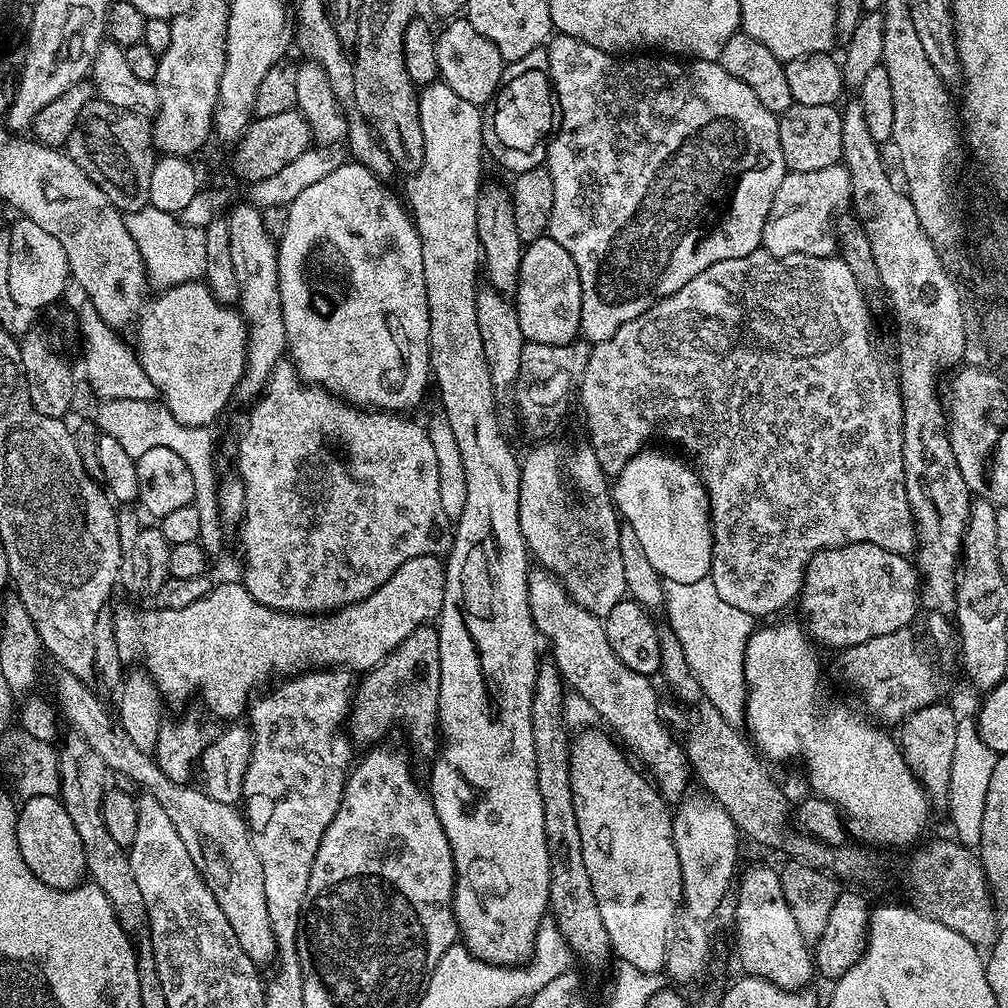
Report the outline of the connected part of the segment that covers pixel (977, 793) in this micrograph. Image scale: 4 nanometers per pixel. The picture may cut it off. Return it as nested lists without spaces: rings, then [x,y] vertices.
[[[958,719],[958,742],[954,742],[954,766],[951,767],[950,786],[948,787],[948,799],[946,807],[952,818],[952,828],[955,839],[973,850],[979,849],[982,838],[982,813],[986,811],[986,790],[990,790],[990,774],[994,774],[997,753],[982,742],[980,731],[976,729],[975,719]]]

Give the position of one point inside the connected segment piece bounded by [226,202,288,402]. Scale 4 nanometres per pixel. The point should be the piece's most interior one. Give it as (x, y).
(253, 252)

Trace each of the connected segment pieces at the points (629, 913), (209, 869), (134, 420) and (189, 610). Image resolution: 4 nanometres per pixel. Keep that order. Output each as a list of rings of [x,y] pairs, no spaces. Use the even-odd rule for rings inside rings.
[[[596,730],[581,731],[577,735],[580,737],[571,741],[568,754],[574,810],[582,838],[582,859],[586,861],[586,874],[590,874],[598,914],[602,914],[606,934],[610,934],[613,953],[639,972],[656,974],[665,967],[669,937],[678,920],[676,911],[681,911],[684,898],[682,866],[678,862],[678,850],[674,850],[672,833],[674,812],[655,783],[625,755],[621,745],[607,731],[592,731]]]
[[[62,667],[55,669],[52,688],[56,691],[55,703],[59,711],[72,723],[71,731],[86,741],[106,762],[113,773],[126,774],[141,789],[152,796],[182,837],[182,843],[194,858],[194,866],[204,877],[206,886],[214,894],[218,906],[222,906],[222,914],[226,914],[226,922],[238,934],[238,942],[242,950],[246,950],[246,958],[250,958],[258,966],[271,965],[276,959],[274,946],[274,930],[270,927],[270,918],[266,914],[266,890],[262,887],[262,862],[258,862],[258,854],[254,854],[254,846],[250,842],[248,821],[244,819],[241,809],[235,804],[214,802],[199,787],[191,783],[181,783],[170,778],[156,765],[149,753],[138,750],[130,738],[118,730],[117,723],[104,709],[104,704],[91,692],[89,685],[79,680],[70,670]]]
[[[105,400],[99,406],[101,407],[100,420],[98,419],[99,431],[103,435],[117,440],[125,448],[126,454],[138,457],[146,454],[146,450],[154,450],[154,446],[166,446],[166,450],[174,450],[174,454],[178,454],[178,458],[182,458],[182,462],[186,462],[186,466],[190,466],[190,474],[194,474],[194,503],[202,518],[202,530],[198,542],[209,557],[216,558],[216,556],[222,555],[224,552],[224,532],[220,529],[222,513],[218,479],[216,480],[216,472],[212,469],[212,458],[216,454],[216,444],[212,441],[213,429],[208,426],[191,428],[182,422],[178,422],[178,418],[174,418],[174,414],[170,414],[166,405],[156,400]]]
[[[439,556],[410,558],[410,562],[402,562],[402,566],[398,566],[398,570],[394,570],[394,574],[382,582],[374,594],[327,614],[280,612],[277,608],[262,606],[240,582],[217,583],[205,596],[198,598],[198,602],[190,602],[190,606],[182,606],[182,610],[155,606],[149,607],[149,612],[139,612],[136,608],[115,609],[112,621],[120,663],[132,666],[135,660],[141,660],[143,671],[154,678],[161,697],[167,703],[169,700],[172,704],[184,704],[195,692],[200,692],[204,699],[203,707],[213,717],[232,722],[245,715],[253,695],[251,692],[259,684],[267,685],[271,676],[287,678],[304,669],[326,668],[345,668],[363,674],[382,664],[395,648],[402,646],[402,642],[414,634],[414,630],[439,617],[446,586],[444,565],[445,561]]]

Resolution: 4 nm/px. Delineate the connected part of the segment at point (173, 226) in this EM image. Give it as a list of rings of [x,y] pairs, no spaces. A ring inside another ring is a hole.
[[[154,207],[139,208],[124,216],[126,230],[134,238],[148,271],[148,282],[153,289],[177,288],[180,284],[199,281],[206,270],[206,238],[203,228],[186,225],[175,215]]]

